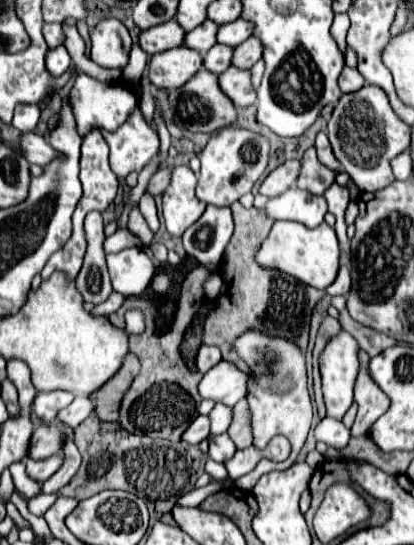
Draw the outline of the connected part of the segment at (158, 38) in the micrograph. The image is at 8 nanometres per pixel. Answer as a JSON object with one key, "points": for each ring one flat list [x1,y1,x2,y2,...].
{"points":[[170,20,150,30,142,30,138,44,146,54,152,56,152,54,176,48,176,46,182,46,182,36,184,36,184,30,174,20]]}

